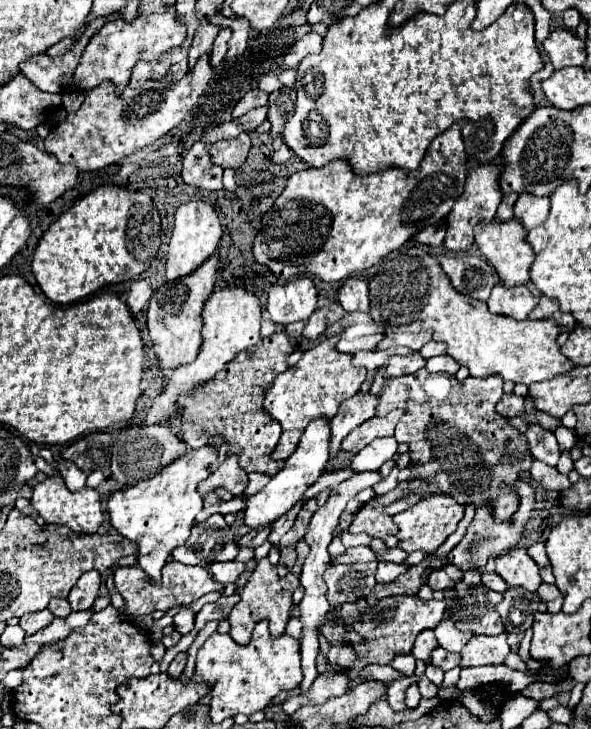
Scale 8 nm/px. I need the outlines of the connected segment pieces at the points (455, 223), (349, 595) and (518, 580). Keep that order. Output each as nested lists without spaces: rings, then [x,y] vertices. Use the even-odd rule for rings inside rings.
[[[490,162],[490,164],[484,164],[484,166],[476,166],[474,170],[468,172],[464,192],[458,198],[458,202],[452,206],[450,214],[446,216],[444,248],[452,250],[452,252],[466,252],[474,244],[476,226],[478,224],[490,224],[494,220],[496,208],[498,208],[498,204],[502,200],[502,192],[498,188],[498,176],[500,176],[500,168],[496,166],[496,162]]]
[[[356,562],[356,564],[338,564],[338,566],[330,566],[324,574],[324,582],[326,582],[326,598],[330,602],[332,608],[336,606],[342,606],[344,602],[354,602],[356,598],[366,598],[372,588],[376,586],[376,580],[374,580],[374,572],[376,572],[376,564],[378,562]]]
[[[514,548],[496,558],[496,572],[504,578],[508,588],[524,588],[534,594],[542,584],[540,568],[524,548]]]

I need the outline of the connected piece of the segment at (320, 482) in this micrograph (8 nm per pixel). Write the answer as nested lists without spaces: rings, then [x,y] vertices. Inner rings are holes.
[[[349,467],[347,469],[331,473],[323,472],[318,480],[310,488],[308,488],[302,498],[302,501],[304,503],[326,489],[331,490],[332,488],[334,488],[334,486],[337,486],[344,480],[352,477],[356,472],[354,472],[354,470]]]

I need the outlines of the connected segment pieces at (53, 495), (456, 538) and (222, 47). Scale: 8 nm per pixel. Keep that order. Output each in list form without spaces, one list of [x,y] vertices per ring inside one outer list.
[[[52,476],[52,478],[46,478],[44,482],[36,484],[32,490],[34,490],[34,494],[32,494],[30,502],[32,502],[34,510],[44,518],[46,524],[62,524],[78,534],[94,534],[104,520],[102,506],[100,506],[100,494],[92,488],[82,488],[78,492],[70,492],[60,476]]]
[[[466,506],[466,514],[464,514],[464,518],[462,518],[462,522],[458,524],[458,528],[456,528],[456,532],[448,538],[448,542],[444,542],[444,546],[434,554],[436,558],[444,558],[444,556],[448,556],[448,552],[464,538],[464,534],[466,534],[466,530],[468,530],[468,526],[470,526],[470,522],[472,522],[472,518],[474,518],[474,506]]]
[[[228,28],[220,30],[218,38],[214,40],[214,48],[212,48],[212,54],[210,54],[210,64],[212,64],[212,66],[216,66],[216,64],[220,64],[220,62],[224,60],[226,52],[228,52],[228,46],[226,46],[226,44],[228,44],[230,36],[232,36],[232,32],[230,32]]]

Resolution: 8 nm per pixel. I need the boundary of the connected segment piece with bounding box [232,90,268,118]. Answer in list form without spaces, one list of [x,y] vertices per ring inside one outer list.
[[[250,90],[238,104],[236,104],[236,108],[234,108],[234,112],[232,112],[232,118],[240,118],[240,116],[244,116],[246,112],[250,112],[250,110],[254,110],[254,108],[258,108],[258,106],[266,106],[268,104],[268,94],[266,92],[262,92],[262,90]]]

